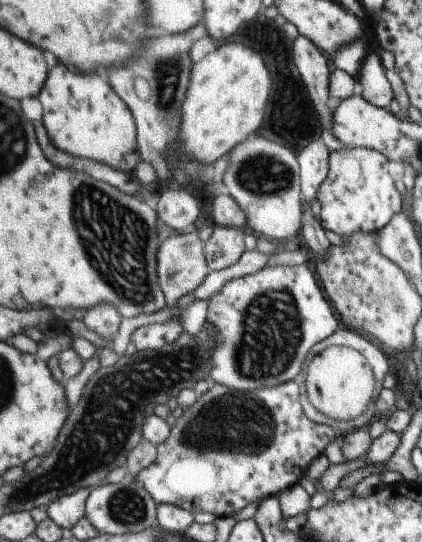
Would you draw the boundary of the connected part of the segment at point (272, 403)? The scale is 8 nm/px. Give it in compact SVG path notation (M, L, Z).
M291 379L287 382L272 386L261 387L250 391L237 390L215 383L215 385L209 385L207 391L201 396L197 396L196 401L183 410L181 416L175 420L174 425L169 429L169 434L164 441L158 446L157 460L144 471L138 474L137 477L133 477L138 483L141 483L156 500L157 504L169 503L175 506L184 508L192 515L199 512L211 512L216 517L231 517L234 513L241 508L245 508L247 504L251 504L253 500L259 500L260 502L271 495L280 493L283 489L288 489L293 484L297 483L299 479L305 474L306 466L317 455L321 455L325 446L333 441L337 432L331 427L326 425L320 425L316 422L311 422L301 410L300 407L300 389L301 382L299 379Z

